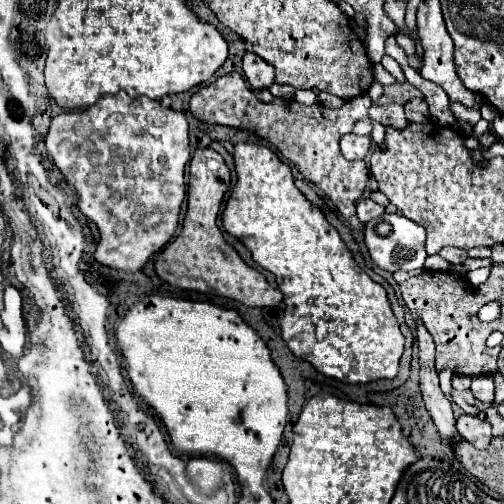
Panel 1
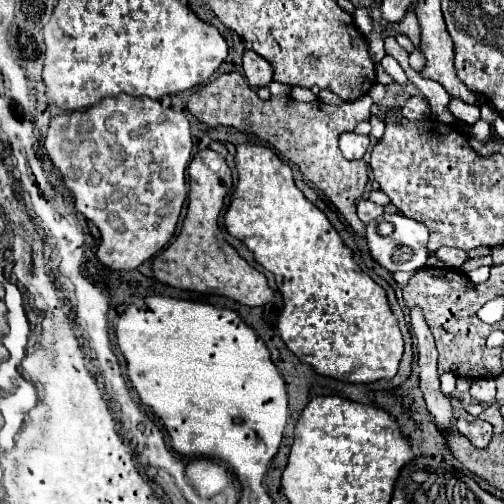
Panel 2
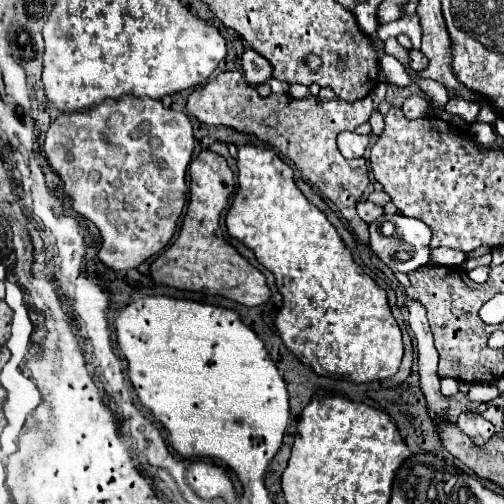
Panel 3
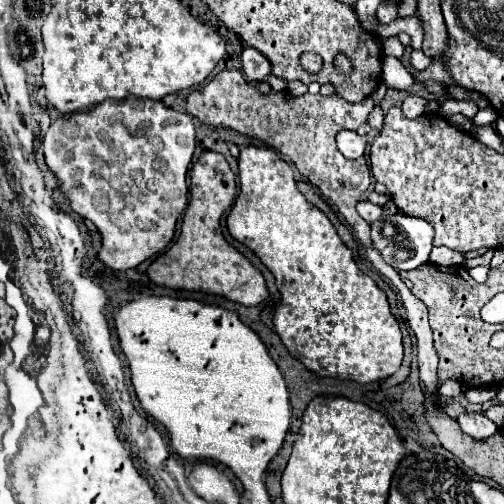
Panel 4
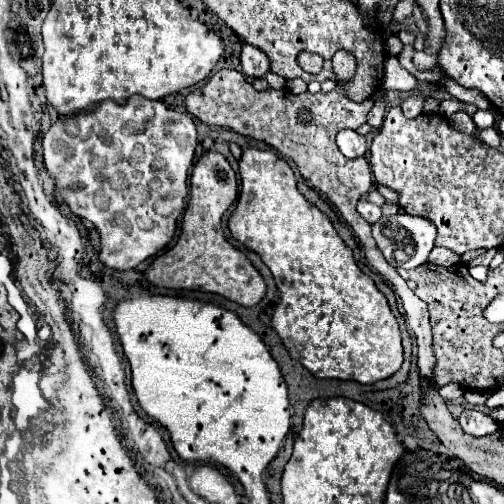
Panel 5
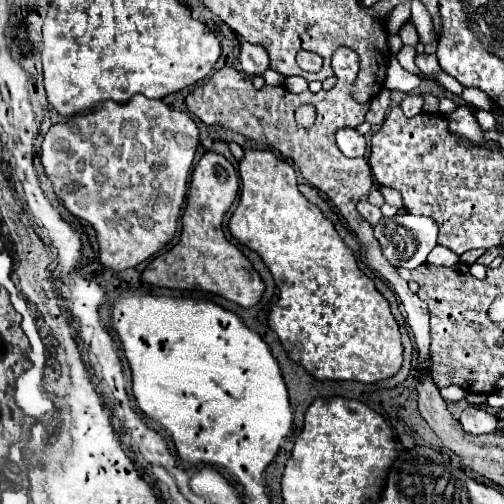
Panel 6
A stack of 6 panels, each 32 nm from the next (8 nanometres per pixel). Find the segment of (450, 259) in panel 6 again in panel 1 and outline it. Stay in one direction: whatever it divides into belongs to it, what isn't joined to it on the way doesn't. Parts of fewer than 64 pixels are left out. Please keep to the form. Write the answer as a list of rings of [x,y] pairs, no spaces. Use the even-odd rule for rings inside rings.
[[[442,248],[440,256],[444,260],[448,260],[450,264],[462,264],[466,260],[466,250],[464,248],[462,250],[460,248]]]

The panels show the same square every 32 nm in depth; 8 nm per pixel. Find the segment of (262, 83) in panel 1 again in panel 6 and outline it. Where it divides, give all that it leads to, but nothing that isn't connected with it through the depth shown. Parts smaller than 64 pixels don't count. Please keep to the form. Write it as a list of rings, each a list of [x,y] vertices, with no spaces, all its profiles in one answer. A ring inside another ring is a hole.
[[[242,42],[240,48],[240,64],[244,74],[248,76],[260,76],[268,70],[268,54],[262,46],[258,44],[250,44],[250,42]]]

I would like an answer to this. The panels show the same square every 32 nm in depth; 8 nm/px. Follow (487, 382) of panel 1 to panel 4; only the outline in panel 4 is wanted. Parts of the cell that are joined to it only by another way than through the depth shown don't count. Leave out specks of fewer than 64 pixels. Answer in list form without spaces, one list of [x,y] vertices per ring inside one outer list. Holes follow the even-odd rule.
[[[470,388],[466,392],[466,398],[472,404],[484,404],[484,402],[492,400],[496,394],[498,394],[498,388]]]

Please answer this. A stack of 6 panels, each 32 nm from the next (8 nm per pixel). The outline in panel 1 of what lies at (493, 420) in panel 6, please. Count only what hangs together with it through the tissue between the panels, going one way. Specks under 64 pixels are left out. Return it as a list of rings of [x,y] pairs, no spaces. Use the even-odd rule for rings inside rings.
[[[462,414],[458,420],[456,420],[456,428],[458,432],[462,434],[464,440],[468,440],[470,444],[474,444],[476,448],[486,448],[492,440],[492,432],[490,432],[490,424],[476,418],[476,416],[470,416],[470,414]]]

